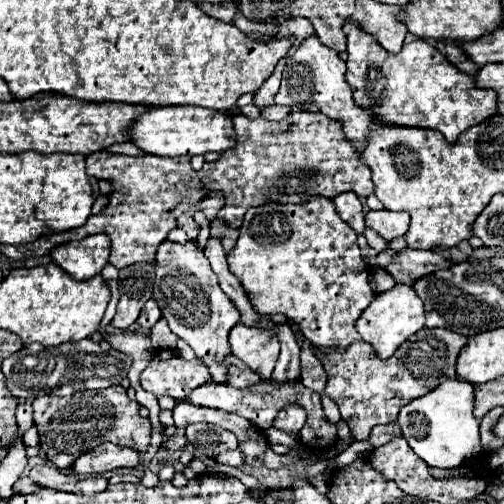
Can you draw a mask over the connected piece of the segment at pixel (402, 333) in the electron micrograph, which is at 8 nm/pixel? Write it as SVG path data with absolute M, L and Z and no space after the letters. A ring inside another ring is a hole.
M394 285L386 293L378 293L370 307L356 321L356 331L366 343L370 343L380 359L392 357L392 353L416 331L424 327L424 305L422 299L410 285Z

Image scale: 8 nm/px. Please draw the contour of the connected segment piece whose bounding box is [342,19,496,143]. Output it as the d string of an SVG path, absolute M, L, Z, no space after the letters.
M346 19L342 31L348 39L346 79L356 87L356 103L360 107L372 107L380 121L436 129L446 141L454 143L462 131L496 113L496 93L490 89L478 89L472 75L450 65L450 61L446 61L446 57L424 39L406 43L402 51L394 55L382 49L370 33L364 33L354 19Z

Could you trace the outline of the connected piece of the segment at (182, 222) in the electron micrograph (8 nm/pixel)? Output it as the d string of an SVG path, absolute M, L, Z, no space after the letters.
M180 215L178 217L178 227L188 235L188 239L196 239L198 237L198 223L190 217L190 215Z

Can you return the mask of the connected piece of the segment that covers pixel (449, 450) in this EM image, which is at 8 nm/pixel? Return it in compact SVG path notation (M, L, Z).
M446 379L442 385L404 405L396 419L402 437L430 467L452 469L462 461L480 455L484 449L478 435L478 419L474 417L474 385L462 379Z

